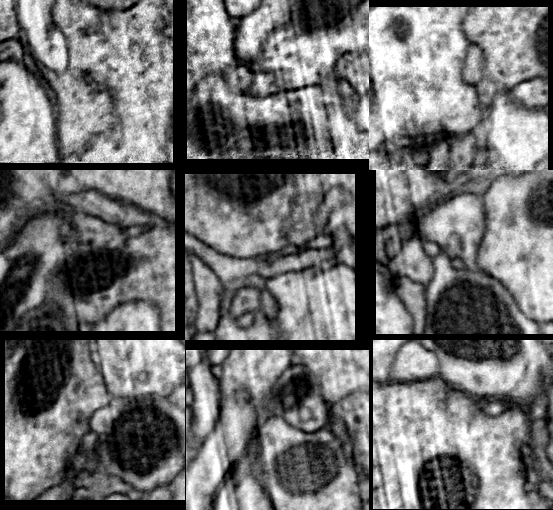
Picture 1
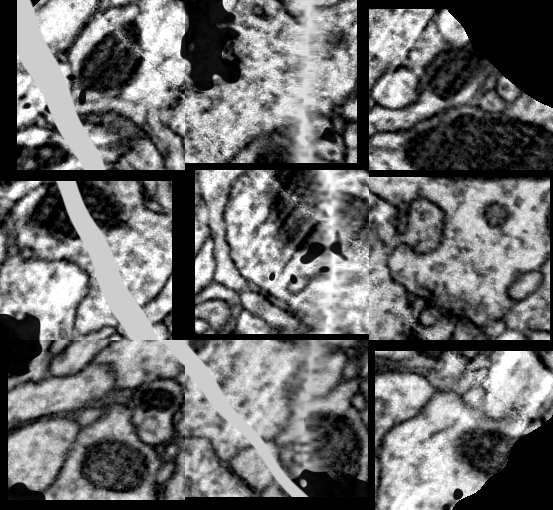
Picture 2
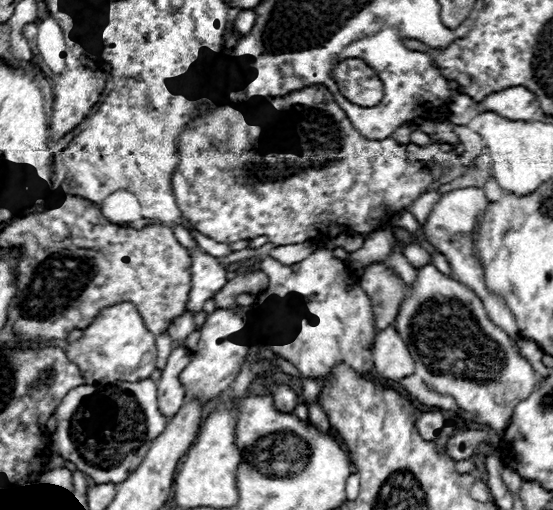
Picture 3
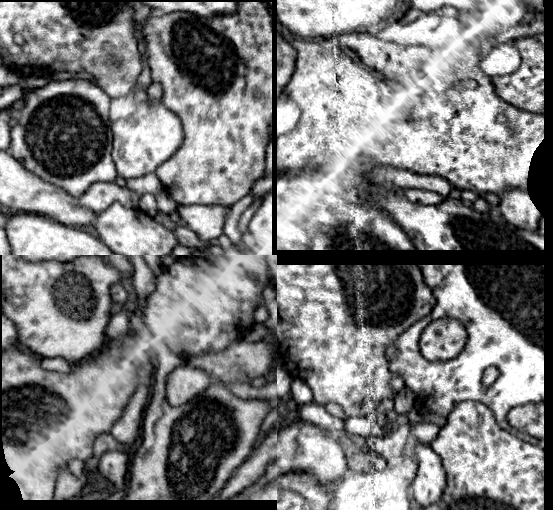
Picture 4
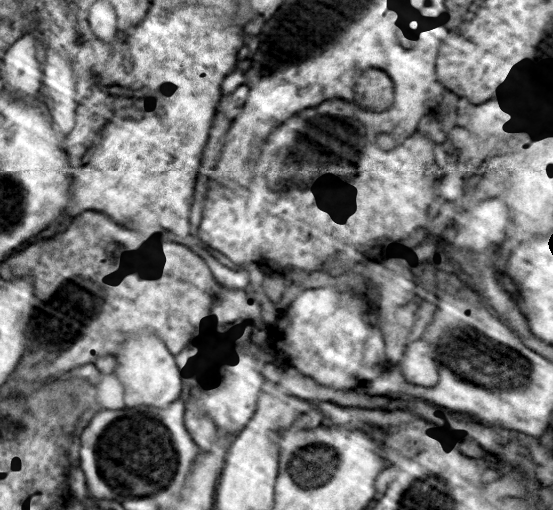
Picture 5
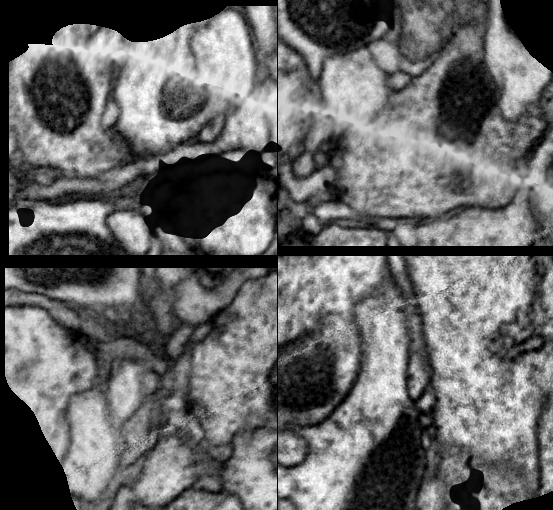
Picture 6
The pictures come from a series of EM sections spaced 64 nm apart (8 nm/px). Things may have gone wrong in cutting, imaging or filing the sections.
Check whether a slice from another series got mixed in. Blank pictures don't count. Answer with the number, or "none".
none

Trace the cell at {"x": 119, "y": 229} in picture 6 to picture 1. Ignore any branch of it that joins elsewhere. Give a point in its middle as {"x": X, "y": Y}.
{"x": 411, "y": 363}

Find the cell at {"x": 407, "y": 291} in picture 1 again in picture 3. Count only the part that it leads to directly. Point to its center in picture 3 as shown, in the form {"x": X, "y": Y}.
{"x": 387, "y": 293}

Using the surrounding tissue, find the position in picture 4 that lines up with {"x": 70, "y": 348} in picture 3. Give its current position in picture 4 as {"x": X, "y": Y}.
{"x": 145, "y": 84}

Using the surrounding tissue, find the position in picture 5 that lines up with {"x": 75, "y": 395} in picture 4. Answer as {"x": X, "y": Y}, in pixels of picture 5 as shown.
{"x": 409, "y": 466}

